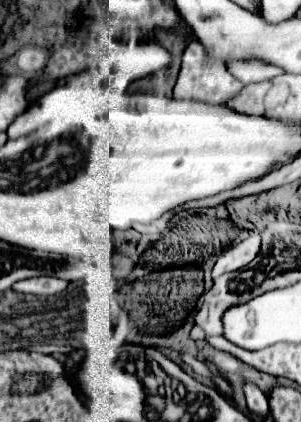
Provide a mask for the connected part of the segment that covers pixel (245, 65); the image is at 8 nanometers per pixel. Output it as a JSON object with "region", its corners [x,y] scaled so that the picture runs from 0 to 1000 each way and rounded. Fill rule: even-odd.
{"region":[[[827,137],[827,142],[761,142],[754,147],[754,166],[787,190],[801,190],[807,199],[854,199],[854,194],[907,190],[914,180],[947,175],[940,161],[887,152],[874,142],[847,142],[847,137]]]}

